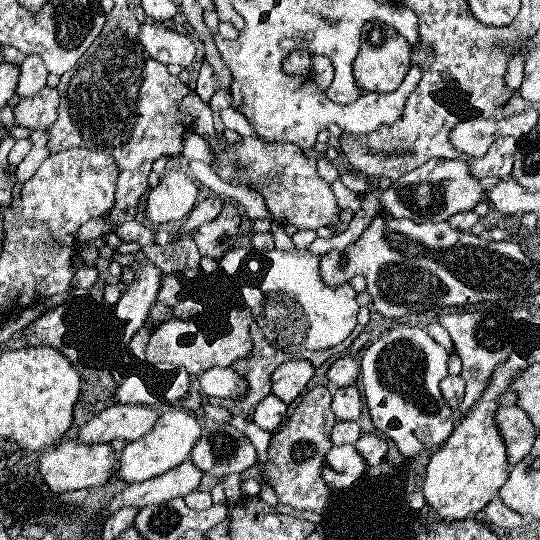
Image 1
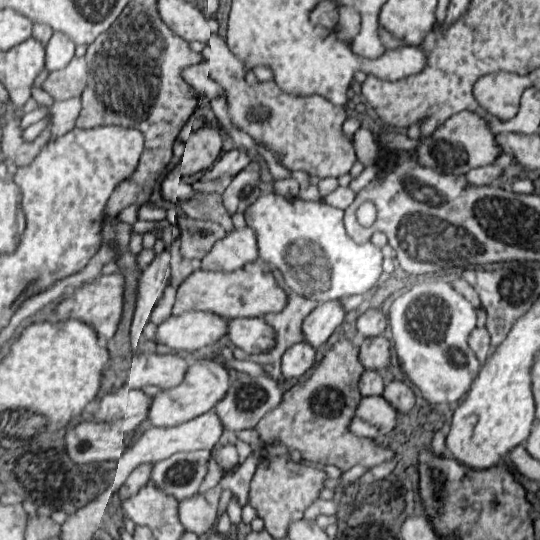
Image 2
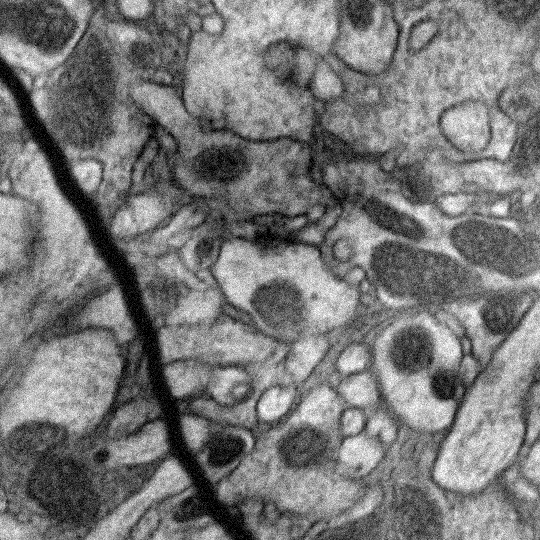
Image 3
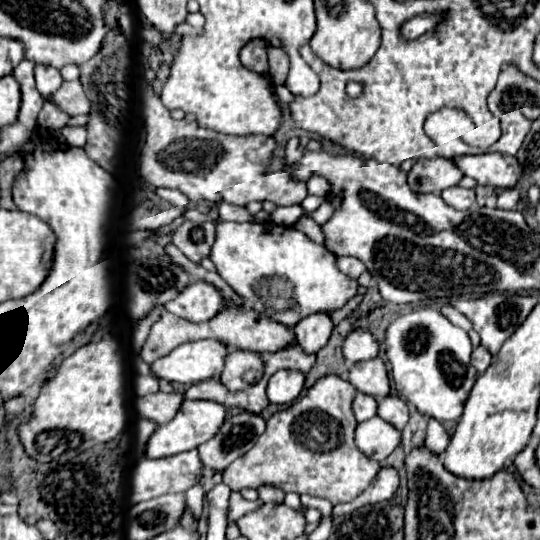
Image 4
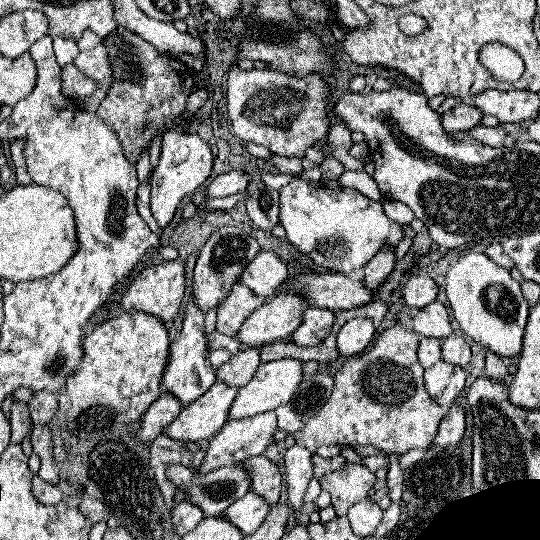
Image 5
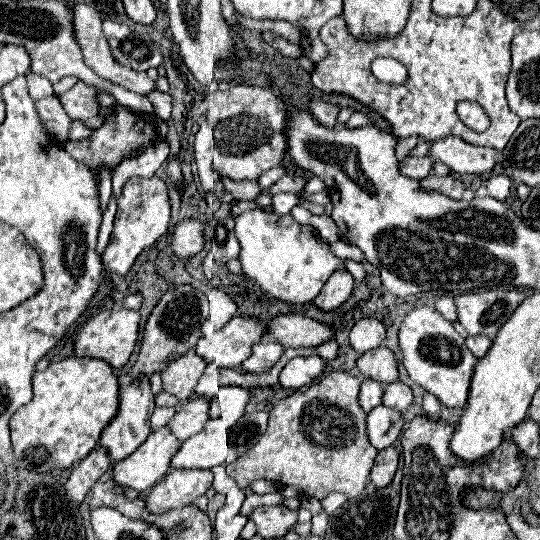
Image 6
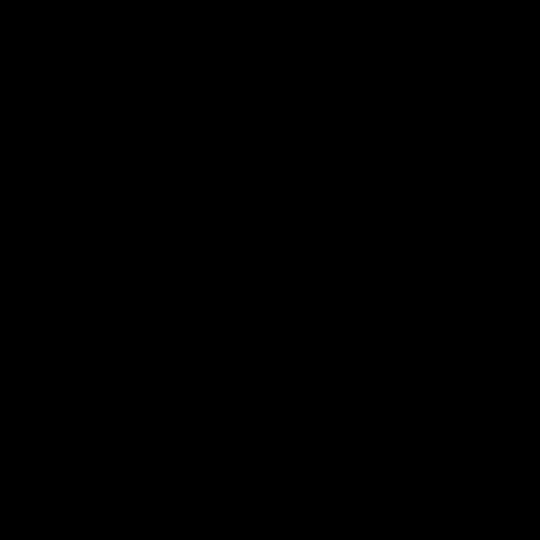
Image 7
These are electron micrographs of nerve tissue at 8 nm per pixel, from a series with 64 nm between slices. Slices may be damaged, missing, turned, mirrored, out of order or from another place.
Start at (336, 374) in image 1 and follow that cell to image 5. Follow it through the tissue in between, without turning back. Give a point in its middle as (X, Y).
(421, 291)

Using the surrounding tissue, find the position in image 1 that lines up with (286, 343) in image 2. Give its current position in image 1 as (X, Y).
(261, 393)

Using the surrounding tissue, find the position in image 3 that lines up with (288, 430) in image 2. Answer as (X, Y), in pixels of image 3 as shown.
(263, 478)

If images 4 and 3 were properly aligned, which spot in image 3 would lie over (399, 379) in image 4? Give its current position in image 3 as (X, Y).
(391, 389)

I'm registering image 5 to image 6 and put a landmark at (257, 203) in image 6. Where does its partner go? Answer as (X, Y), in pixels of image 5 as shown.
(298, 172)

